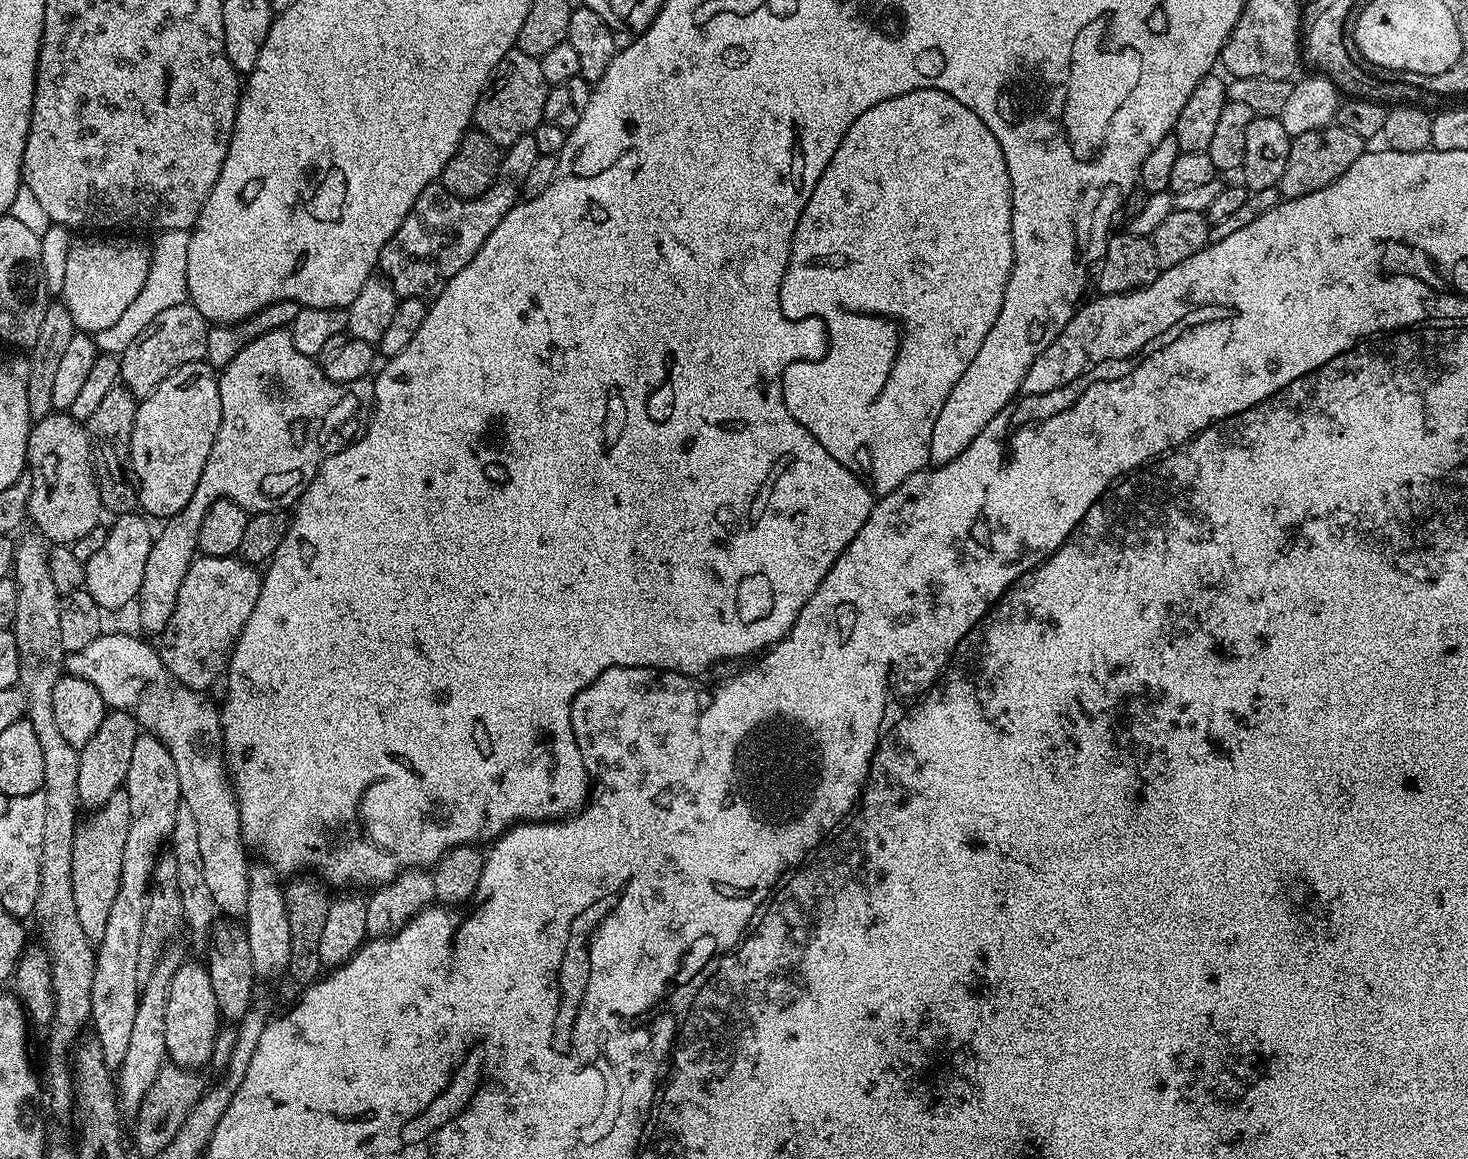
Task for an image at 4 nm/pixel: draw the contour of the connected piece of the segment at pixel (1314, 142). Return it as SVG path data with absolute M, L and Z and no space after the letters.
M1331 123L1322 130L1310 130L1310 134L1298 134L1292 137L1290 158L1286 158L1286 170L1282 170L1282 178L1278 185L1281 197L1285 200L1302 198L1306 194L1314 194L1314 190L1322 190L1330 186L1366 151L1366 142L1358 138L1358 134L1346 130L1338 123Z

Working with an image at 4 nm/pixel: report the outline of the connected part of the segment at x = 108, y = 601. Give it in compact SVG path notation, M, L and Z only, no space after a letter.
M139 511L117 515L113 520L116 521L112 529L107 529L102 546L98 546L94 555L84 561L83 589L94 598L94 602L98 602L101 610L124 608L139 597L142 577L146 574L146 558L150 558L154 539L154 528L147 524L149 521Z

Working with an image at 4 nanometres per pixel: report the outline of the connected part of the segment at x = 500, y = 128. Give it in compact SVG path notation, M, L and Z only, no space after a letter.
M514 46L496 63L495 70L478 98L472 115L475 131L486 134L486 138L507 150L514 142L518 142L518 138L530 136L541 124L549 87L546 78L542 76L539 59Z

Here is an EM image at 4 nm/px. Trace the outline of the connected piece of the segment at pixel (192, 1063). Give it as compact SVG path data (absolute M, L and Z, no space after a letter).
M185 962L170 982L170 998L166 1002L166 1046L168 1060L179 1068L200 1070L212 1058L216 1031L221 1028L222 1017L218 1002L214 1002L214 990L210 986L210 974L203 963Z

